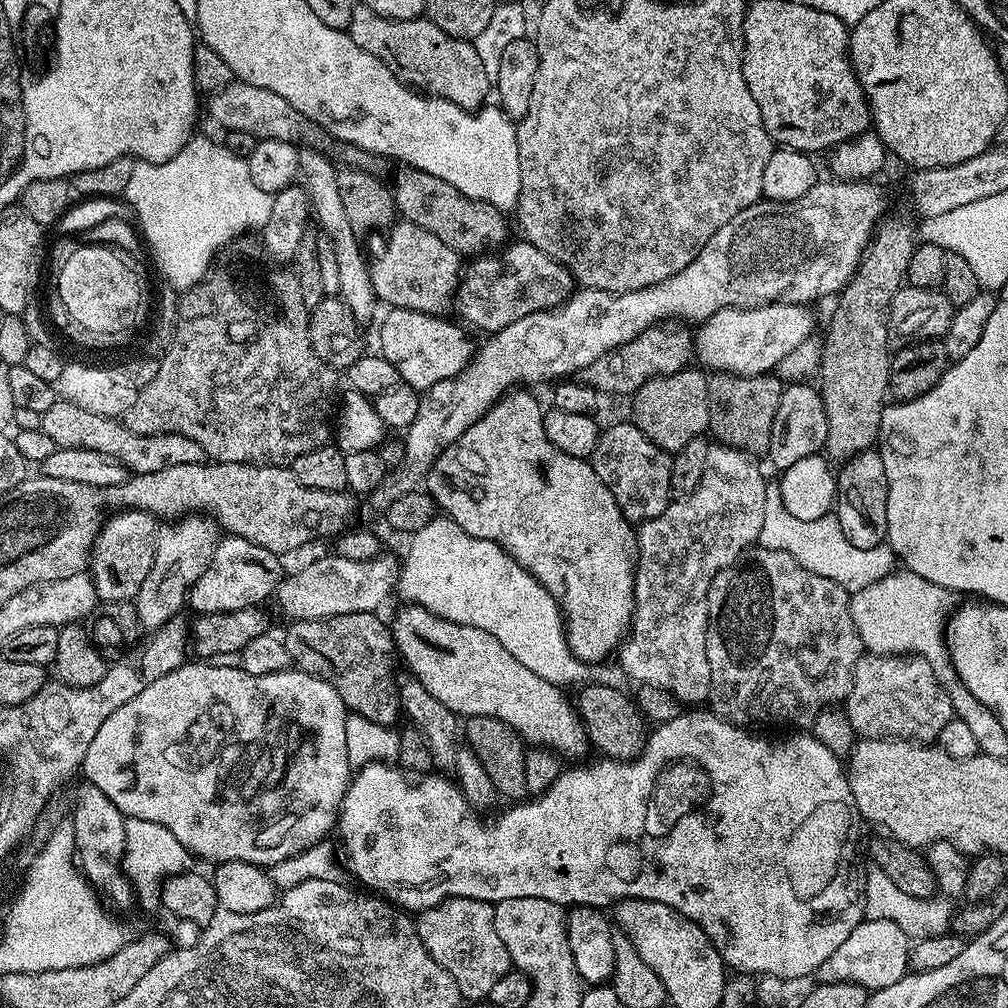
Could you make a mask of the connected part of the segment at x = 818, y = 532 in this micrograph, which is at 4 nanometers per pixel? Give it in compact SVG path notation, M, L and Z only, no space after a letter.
M766 483L766 514L762 518L759 547L770 550L782 550L790 554L810 574L822 574L822 578L830 578L838 582L849 592L862 592L867 584L878 582L886 576L893 575L898 561L887 542L878 546L870 546L870 550L862 550L854 546L842 534L842 526L834 514L829 514L817 520L794 518L790 510L782 502L779 483Z

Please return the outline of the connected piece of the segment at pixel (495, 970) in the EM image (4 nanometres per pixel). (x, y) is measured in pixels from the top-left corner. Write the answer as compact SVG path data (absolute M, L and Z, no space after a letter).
M458 898L444 900L415 917L416 933L438 965L454 978L465 1001L487 1001L490 989L513 967L502 938L494 926L495 907L485 900Z

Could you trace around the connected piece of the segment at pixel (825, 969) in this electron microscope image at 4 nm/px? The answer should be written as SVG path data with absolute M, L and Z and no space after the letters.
M865 920L850 933L850 938L818 966L814 976L821 984L837 984L848 982L860 984L862 987L875 990L894 986L904 976L909 975L910 965L908 953L910 951L910 937L898 926L889 920Z

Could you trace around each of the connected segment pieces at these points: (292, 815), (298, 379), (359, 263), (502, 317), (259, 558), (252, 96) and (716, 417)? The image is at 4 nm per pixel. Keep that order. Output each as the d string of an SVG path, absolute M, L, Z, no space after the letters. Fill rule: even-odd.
M186 662L178 670L174 670L170 674L162 674L162 678L158 678L154 682L150 682L150 686L146 686L146 690L142 690L142 694L138 694L138 698L130 698L130 702L126 702L126 706L118 706L118 710L114 710L114 714L110 714L110 718L106 718L106 722L102 722L98 734L94 734L94 742L90 742L90 750L86 750L86 758L82 765L83 779L87 783L98 786L98 790L102 790L102 794L106 794L106 798L110 798L110 802L114 802L114 806L118 806L118 810L123 812L125 817L133 816L134 818L146 818L146 822L158 822L162 826L166 826L166 830L170 830L170 834L174 834L174 838L178 838L180 842L188 850L192 852L193 857L204 860L212 860L211 862L223 862L226 860L237 860L238 862L246 862L247 864L259 864L261 866L271 866L282 862L286 858L290 858L294 854L298 854L302 850L306 850L311 844L321 843L325 839L324 836L328 831L335 829L338 824L338 813L340 803L344 801L344 795L348 789L350 779L350 769L348 759L346 758L346 718L350 714L345 708L342 698L338 694L338 690L334 686L327 684L322 678L312 676L309 672L299 670L289 670L287 672L271 672L265 676L251 676L246 674L239 666L227 668L224 662L196 662L200 664L192 664ZM220 707L221 712L216 712L211 716L212 708Z
M255 235L238 236L235 240L225 244L222 248L220 265L217 265L217 269L213 271L213 276L209 276L200 288L184 300L179 335L176 336L171 351L162 353L159 358L158 374L144 388L140 389L134 398L134 406L130 406L130 410L124 412L122 422L127 428L134 430L134 434L173 432L182 434L182 438L194 438L194 442L198 442L198 446L202 446L202 450L206 450L208 460L218 464L234 462L235 464L288 466L302 454L329 443L330 425L333 423L334 409L338 404L338 392L336 396L338 372L325 360L318 358L318 354L314 354L314 346L310 342L308 333L310 309L306 306L306 302L302 302L302 286L298 286L295 271L270 258L263 243L257 237L255 240L253 236Z
M316 148L299 149L300 171L299 175L304 176L303 183L308 189L308 200L312 204L312 216L320 223L319 231L330 237L334 242L334 255L338 261L338 290L340 301L354 314L356 321L362 326L368 326L372 315L378 309L378 301L374 294L374 282L370 282L368 270L369 259L366 252L360 249L361 237L350 226L350 218L346 218L346 210L342 207L342 197L338 191L338 168L332 165L332 160L324 152Z
M509 243L499 253L500 257L496 257L496 254L481 255L469 263L473 263L469 268L467 265L463 269L462 279L456 285L454 308L464 315L465 325L473 324L474 327L481 328L484 334L500 332L510 326L510 322L526 318L526 314L557 308L572 295L572 273L563 264L550 259L530 243L519 243Z
M225 535L206 566L206 574L194 582L188 594L187 603L192 604L193 613L233 612L243 608L254 608L263 605L264 599L271 597L280 585L286 568L280 565L281 557L275 552L266 550L246 538Z
M233 82L222 90L211 93L206 100L206 116L216 124L221 124L228 132L245 132L254 134L257 141L287 140L299 141L303 134L306 121L286 98L274 94L274 90L262 90L262 86L250 86L243 82Z
M712 372L708 376L708 393L710 394L710 422L708 427L711 435L716 435L715 439L721 444L729 444L732 448L741 448L743 452L747 452L748 455L757 458L764 458L768 455L768 447L770 446L770 434L772 433L772 427L774 426L774 414L778 414L778 402L782 398L786 384L779 375L765 374L763 376L735 376L732 372Z

